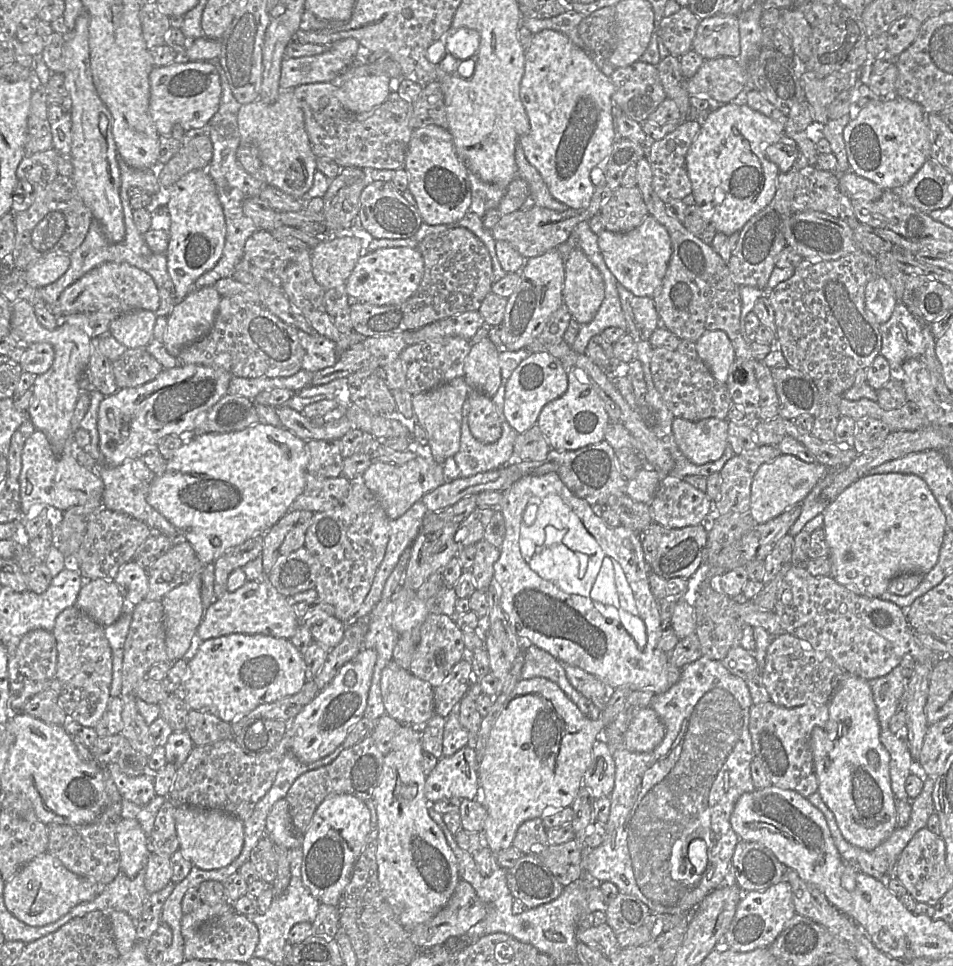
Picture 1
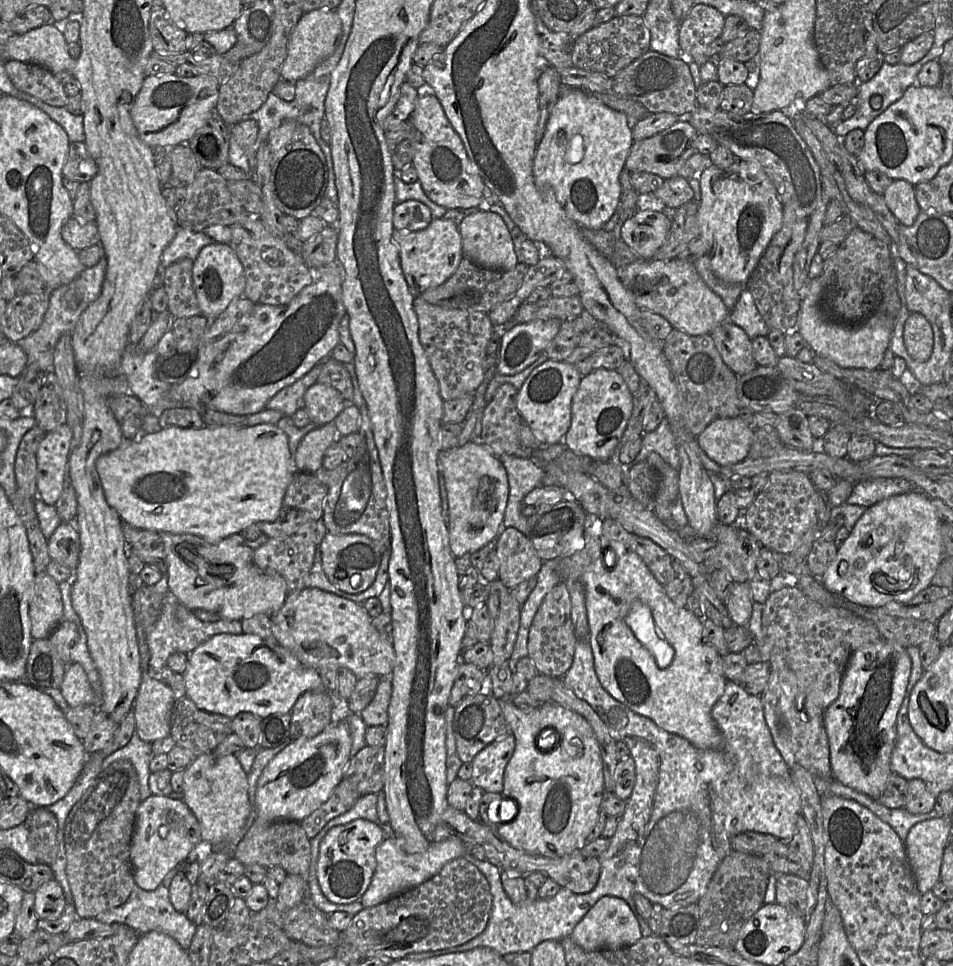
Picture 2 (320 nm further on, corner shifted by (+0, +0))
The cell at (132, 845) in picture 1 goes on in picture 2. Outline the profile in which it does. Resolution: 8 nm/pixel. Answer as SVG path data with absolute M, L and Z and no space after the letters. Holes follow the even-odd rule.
M155 795L141 801L130 848L135 884L143 890L154 891L168 872L186 861L201 842L200 824L184 801Z

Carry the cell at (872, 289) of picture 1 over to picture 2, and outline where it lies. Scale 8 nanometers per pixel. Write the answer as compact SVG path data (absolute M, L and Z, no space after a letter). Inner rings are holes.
M921 313L909 314L904 324L903 339L908 354L914 360L925 362L931 357L934 344L933 330Z

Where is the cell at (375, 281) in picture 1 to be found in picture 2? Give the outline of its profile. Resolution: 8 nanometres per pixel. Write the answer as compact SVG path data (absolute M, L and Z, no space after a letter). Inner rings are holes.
M436 218L420 231L394 230L393 241L398 247L401 269L410 291L420 295L449 279L458 268L463 255L459 226L450 219Z

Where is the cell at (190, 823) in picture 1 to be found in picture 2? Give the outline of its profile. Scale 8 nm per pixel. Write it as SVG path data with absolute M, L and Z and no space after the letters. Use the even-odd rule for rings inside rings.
M212 752L193 759L185 769L183 801L201 827L201 843L210 845L225 841L240 841L251 813L248 796L248 775L235 755L216 757Z

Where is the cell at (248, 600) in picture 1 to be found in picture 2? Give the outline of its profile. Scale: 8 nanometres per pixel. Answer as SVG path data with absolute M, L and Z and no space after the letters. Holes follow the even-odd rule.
M305 587L302 590L294 591L289 593L286 597L286 600L283 606L274 614L270 615L272 632L274 634L277 642L292 652L304 665L311 666L314 669L319 670L320 668L347 668L351 670L357 677L363 678L366 676L387 676L393 672L393 668L395 665L395 654L392 644L392 631L391 631L391 641L389 637L387 637L387 633L380 633L373 625L372 625L372 617L367 613L365 608L361 603L354 602L352 600L337 596L333 593L326 592L319 588L309 588Z

